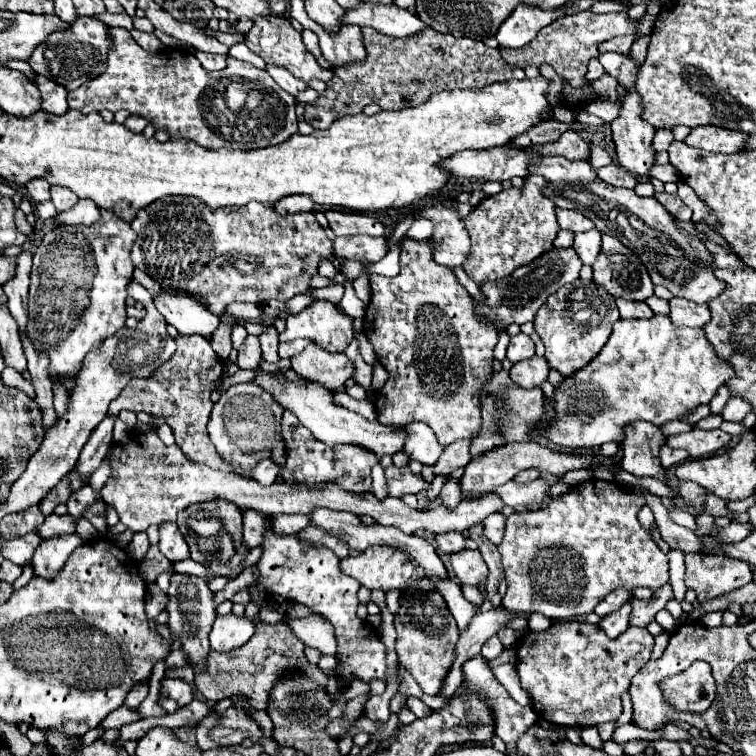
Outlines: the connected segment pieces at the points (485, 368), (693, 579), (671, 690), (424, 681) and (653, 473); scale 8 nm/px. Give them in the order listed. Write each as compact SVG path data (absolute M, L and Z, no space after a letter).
M401 239L401 271L395 277L371 275L371 303L365 311L363 333L369 337L377 361L387 369L389 381L375 395L377 419L383 425L405 425L411 421L427 423L441 447L459 439L475 439L481 427L481 389L493 375L493 347L499 339L487 319L479 319L467 289L457 281L453 269L435 263L431 239Z
M685 555L685 585L697 593L699 603L723 597L753 581L749 565L727 555Z
M695 661L683 673L663 679L659 689L665 701L677 711L703 713L715 699L715 679L705 661Z
M437 591L415 593L407 599L409 601L401 603L399 613L395 617L395 649L399 655L399 663L413 675L413 679L427 695L439 695L443 689L443 681L455 661L455 643L459 639L457 625L445 601L441 599L441 595L437 595Z
M633 421L625 425L625 439L621 443L623 461L621 467L637 477L657 477L665 481L665 471L657 463L657 455L665 435L661 429L647 421Z

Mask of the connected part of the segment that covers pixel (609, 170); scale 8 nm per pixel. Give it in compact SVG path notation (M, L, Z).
M611 163L607 167L601 167L601 169L597 169L597 175L599 175L599 179L603 179L605 183L609 183L613 187L635 189L635 185L637 185L637 179L629 171L625 171L625 167L621 167L621 165Z

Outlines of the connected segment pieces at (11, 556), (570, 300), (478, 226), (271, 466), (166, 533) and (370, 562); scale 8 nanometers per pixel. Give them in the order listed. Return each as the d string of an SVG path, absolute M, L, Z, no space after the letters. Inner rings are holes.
M27 533L23 537L17 537L17 539L11 539L9 543L5 543L3 555L5 555L5 559L9 559L13 563L23 565L25 561L31 561L31 557L41 541L43 541L43 537L39 533Z
M577 279L549 295L545 305L537 311L533 325L545 343L545 359L549 367L559 371L563 377L573 377L581 367L587 367L591 359L599 355L617 319L619 309L615 305L615 297L595 283Z
M527 175L521 189L503 189L497 195L485 197L465 219L471 237L471 257L465 273L477 283L495 283L507 279L517 267L531 263L537 255L549 251L559 231L555 217L555 203L543 193L547 179L541 175Z
M263 459L261 463L257 463L257 467L253 469L251 479L261 481L263 485L271 485L277 479L277 465L273 463L273 459Z
M169 521L161 523L159 533L161 533L159 549L169 561L189 559L189 547L187 547L187 543L185 543L185 539L183 539L183 535L175 523L169 523Z
M389 545L369 547L357 557L341 559L341 571L355 577L367 589L405 589L413 575L409 555Z

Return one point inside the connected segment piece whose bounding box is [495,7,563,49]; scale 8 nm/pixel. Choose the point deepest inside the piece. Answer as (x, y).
(522, 26)

